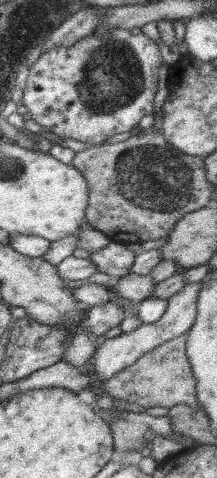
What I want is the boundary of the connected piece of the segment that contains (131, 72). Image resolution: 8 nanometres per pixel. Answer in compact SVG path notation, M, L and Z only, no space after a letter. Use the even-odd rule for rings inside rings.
M104 31L70 47L42 53L29 69L20 103L28 108L36 123L62 139L102 144L112 135L130 131L144 115L153 114L158 68L162 64L158 44L144 33Z

